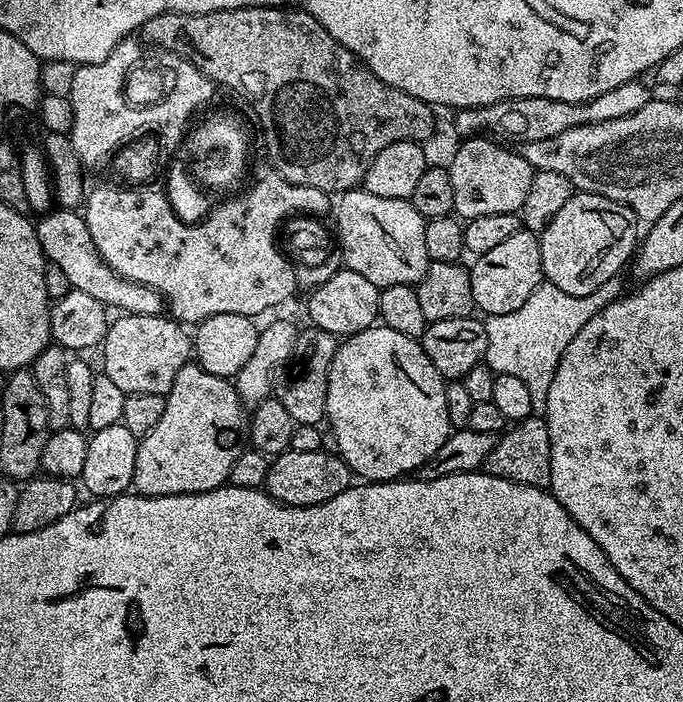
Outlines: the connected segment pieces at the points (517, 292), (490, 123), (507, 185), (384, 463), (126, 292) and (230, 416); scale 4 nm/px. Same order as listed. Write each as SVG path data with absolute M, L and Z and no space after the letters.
M521 230L510 234L506 242L494 246L494 250L475 257L470 264L470 290L472 302L477 309L484 311L485 317L498 314L510 314L510 310L518 310L530 294L544 280L542 270L542 254L540 253L540 237L537 233Z
M640 78L622 82L622 86L614 86L614 90L582 104L571 104L554 98L526 98L503 100L481 108L461 108L455 113L456 128L460 132L468 132L464 134L491 134L505 141L542 142L542 138L554 138L562 134L562 130L570 130L583 124L606 122L610 118L626 118L626 114L642 110L642 106L646 106L654 98L654 92L651 92L644 82Z
M468 138L464 145L452 156L452 161L446 164L450 174L450 187L454 189L454 212L461 221L467 222L474 218L482 218L482 214L519 213L526 202L526 194L530 194L530 182L534 169L530 162L519 151L511 152L503 143L492 138Z
M373 326L347 337L336 349L332 365L328 371L328 385L326 386L324 415L326 424L332 427L332 436L336 439L335 451L351 466L353 473L364 482L399 480L405 474L415 473L427 460L434 458L434 454L438 454L438 446L442 446L442 442L446 442L448 435L454 431L450 422L450 414L446 414L447 389L448 384L434 366L434 362L430 362L430 358L424 353L424 346L420 340L412 340L406 334L398 334L398 330L390 330L383 326Z
M55 210L48 212L41 220L35 221L38 242L44 251L48 264L58 266L62 274L66 274L69 288L82 290L82 294L90 294L90 298L98 298L109 310L119 310L129 316L158 316L165 311L166 301L160 293L152 288L142 286L138 282L130 282L122 278L98 254L94 242L90 238L88 227L84 225L84 217L76 210Z
M189 362L178 370L178 378L174 378L174 386L164 401L166 410L162 410L158 426L154 426L154 430L150 430L150 434L143 436L138 443L132 488L141 496L173 496L225 487L234 462L238 462L240 455L246 451L246 410L240 403L235 383Z

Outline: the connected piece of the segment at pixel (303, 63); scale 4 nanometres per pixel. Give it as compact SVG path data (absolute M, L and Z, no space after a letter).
M281 6L278 8L235 8L234 10L218 10L217 12L207 12L206 14L182 14L181 12L167 12L166 14L154 14L141 26L139 39L149 46L165 52L178 52L184 59L192 63L195 68L202 70L212 79L213 85L229 88L232 92L237 92L246 103L252 107L254 115L260 119L260 128L264 131L264 140L268 143L268 148L272 153L268 160L271 167L283 179L291 184L301 184L302 186L314 186L314 190L322 190L329 194L343 194L351 192L363 181L366 170L378 158L378 154L386 146L394 142L403 140L414 140L425 142L432 136L432 131L436 128L436 116L433 105L424 104L418 98L406 94L402 90L394 90L394 86L386 86L382 78L378 78L356 57L338 38L330 38L330 34L321 24L311 16L309 12L302 12L299 8Z

